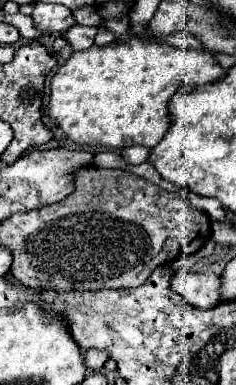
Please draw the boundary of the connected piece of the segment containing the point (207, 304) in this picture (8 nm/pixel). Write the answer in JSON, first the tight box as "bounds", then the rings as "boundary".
{"bounds":[170,270,220,310],"boundary":[[[180,270],[174,274],[170,286],[174,292],[182,294],[186,302],[190,302],[200,310],[208,310],[220,304],[220,296],[218,296],[220,280],[216,274],[210,274],[210,272],[196,274],[196,272]]]}

